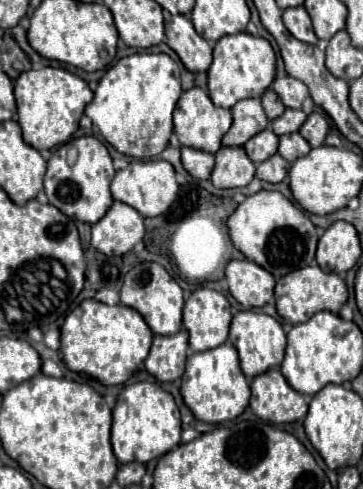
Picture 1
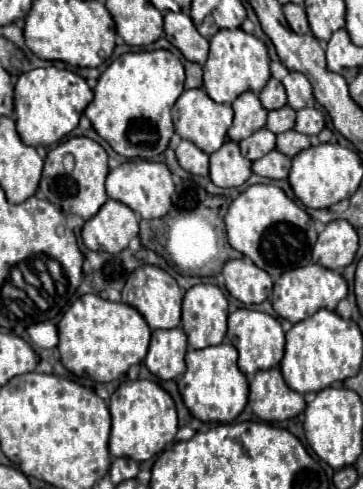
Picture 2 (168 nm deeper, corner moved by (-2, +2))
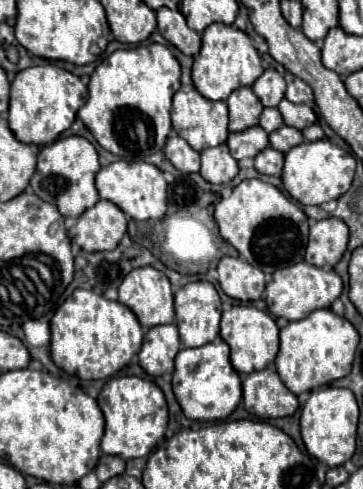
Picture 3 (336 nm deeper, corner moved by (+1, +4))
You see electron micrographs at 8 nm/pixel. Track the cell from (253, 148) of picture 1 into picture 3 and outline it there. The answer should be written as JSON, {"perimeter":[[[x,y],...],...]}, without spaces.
{"perimeter":[[[249,127],[239,133],[231,133],[227,139],[227,145],[231,143],[231,155],[241,161],[245,157],[255,157],[259,151],[263,151],[269,145],[269,135],[259,127]]]}

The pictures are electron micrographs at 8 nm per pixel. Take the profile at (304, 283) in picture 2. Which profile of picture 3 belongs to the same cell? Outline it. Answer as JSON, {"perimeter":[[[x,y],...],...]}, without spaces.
{"perimeter":[[[301,261],[293,267],[285,267],[273,273],[265,289],[265,303],[271,315],[297,321],[297,319],[305,319],[309,313],[317,309],[331,307],[331,303],[341,295],[341,291],[343,291],[343,281],[335,271],[325,271],[321,267],[313,267]]]}

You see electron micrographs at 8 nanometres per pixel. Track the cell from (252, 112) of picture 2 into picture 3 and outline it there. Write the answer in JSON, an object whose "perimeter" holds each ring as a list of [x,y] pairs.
{"perimeter":[[[251,87],[235,89],[229,95],[227,105],[229,105],[229,131],[245,131],[259,123],[263,105]]]}

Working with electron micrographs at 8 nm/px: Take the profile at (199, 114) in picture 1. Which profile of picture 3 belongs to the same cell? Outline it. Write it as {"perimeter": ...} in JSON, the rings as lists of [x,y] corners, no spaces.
{"perimeter":[[[195,89],[191,91],[177,91],[173,95],[173,107],[171,107],[171,121],[173,129],[179,137],[183,137],[195,151],[203,151],[207,147],[217,147],[225,143],[229,131],[227,131],[227,103],[225,101],[209,101],[203,95],[199,95]]]}

